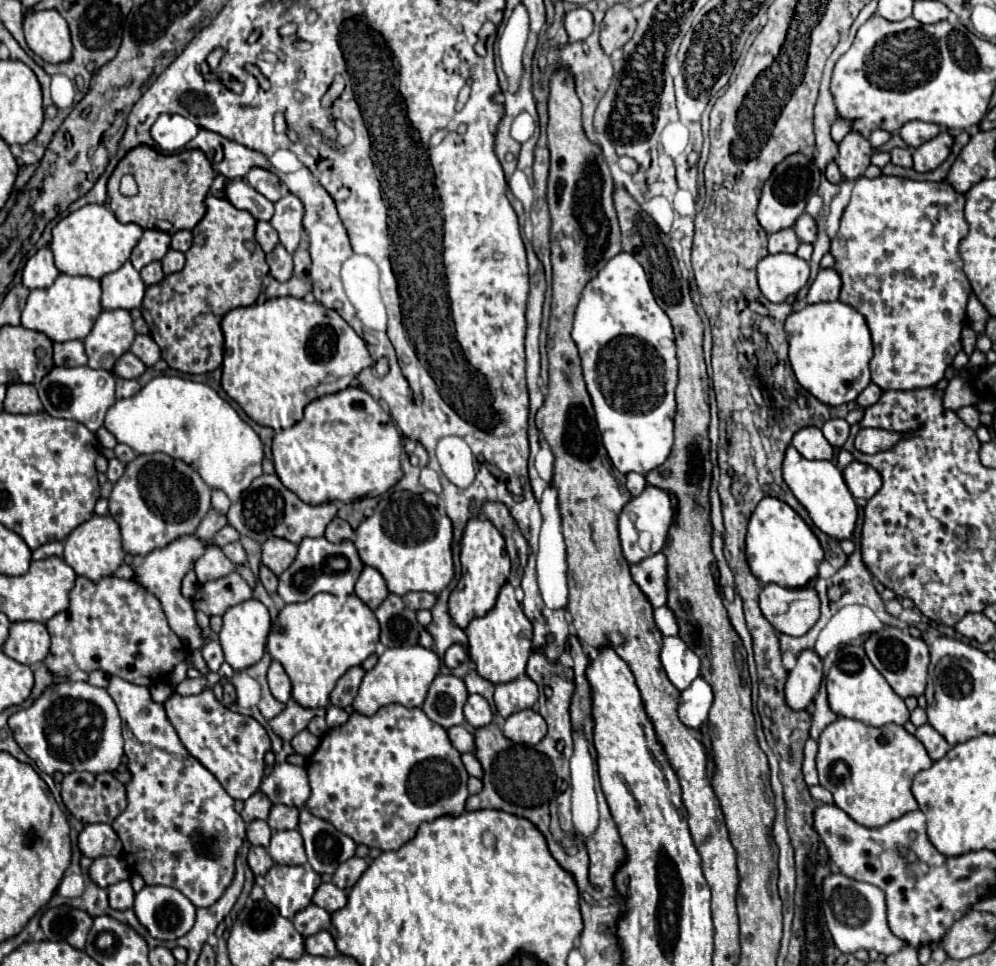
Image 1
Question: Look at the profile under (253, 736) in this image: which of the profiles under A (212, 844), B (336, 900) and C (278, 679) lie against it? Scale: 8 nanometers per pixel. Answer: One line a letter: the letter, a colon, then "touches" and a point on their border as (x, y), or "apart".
A: touches (193, 757)
B: apart
C: apart

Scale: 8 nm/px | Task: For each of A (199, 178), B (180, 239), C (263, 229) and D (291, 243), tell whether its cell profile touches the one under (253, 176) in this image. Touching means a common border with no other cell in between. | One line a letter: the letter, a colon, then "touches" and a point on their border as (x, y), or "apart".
A: apart
B: apart
C: apart
D: touches (280, 196)

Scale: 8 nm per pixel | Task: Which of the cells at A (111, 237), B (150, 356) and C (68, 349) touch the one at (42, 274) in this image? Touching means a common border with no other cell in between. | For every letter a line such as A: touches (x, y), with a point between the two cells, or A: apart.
A: touches (53, 258)
B: apart
C: apart

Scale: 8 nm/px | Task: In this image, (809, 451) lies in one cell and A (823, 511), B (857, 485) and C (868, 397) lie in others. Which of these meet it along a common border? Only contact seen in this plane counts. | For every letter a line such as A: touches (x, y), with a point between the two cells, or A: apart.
A: touches (805, 457)
B: apart
C: apart

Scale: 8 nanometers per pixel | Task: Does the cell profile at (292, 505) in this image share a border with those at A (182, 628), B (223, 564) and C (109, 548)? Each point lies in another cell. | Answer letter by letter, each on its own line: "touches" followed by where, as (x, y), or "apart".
A: touches (234, 529)
B: apart
C: apart

